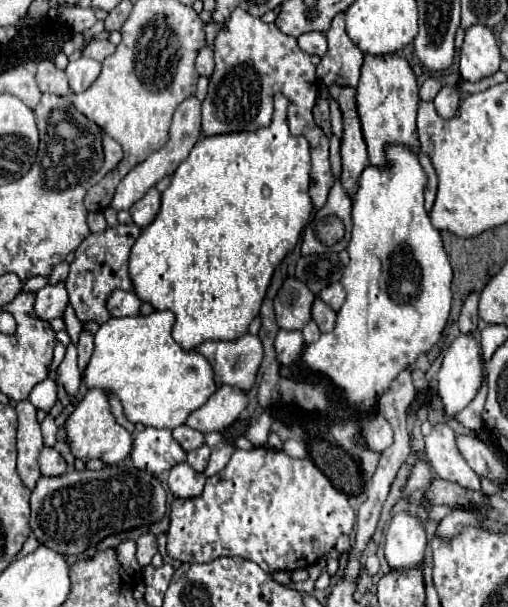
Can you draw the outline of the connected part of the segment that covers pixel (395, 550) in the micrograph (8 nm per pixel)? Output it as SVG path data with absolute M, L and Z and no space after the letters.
M406 511L396 513L384 541L384 557L390 569L410 571L420 567L420 563L424 561L424 549L424 521Z

